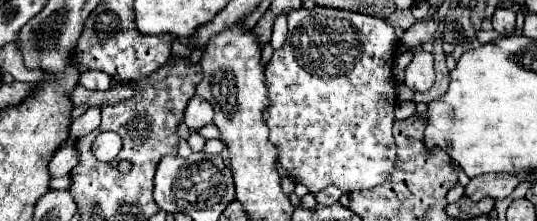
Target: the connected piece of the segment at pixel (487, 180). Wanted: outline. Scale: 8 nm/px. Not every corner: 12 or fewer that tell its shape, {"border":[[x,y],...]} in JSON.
{"border":[[501,174],[475,176],[465,196],[507,198],[521,180]]}

